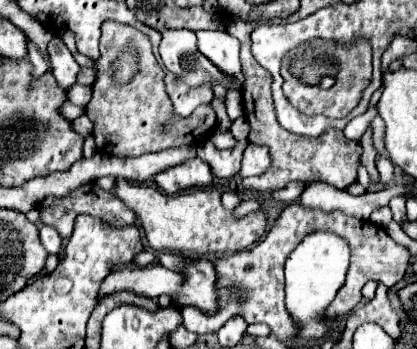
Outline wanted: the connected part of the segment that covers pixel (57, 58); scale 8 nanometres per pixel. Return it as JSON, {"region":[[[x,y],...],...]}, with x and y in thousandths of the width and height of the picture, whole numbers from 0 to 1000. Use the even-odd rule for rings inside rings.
{"region":[[[144,109],[120,115],[115,160],[120,160],[125,212],[129,212],[134,235],[144,241],[144,252],[163,258],[173,241],[182,241],[182,218],[192,206],[192,189],[187,189],[187,178],[177,172],[177,160],[168,155],[168,143],[158,138],[158,126]]]}

